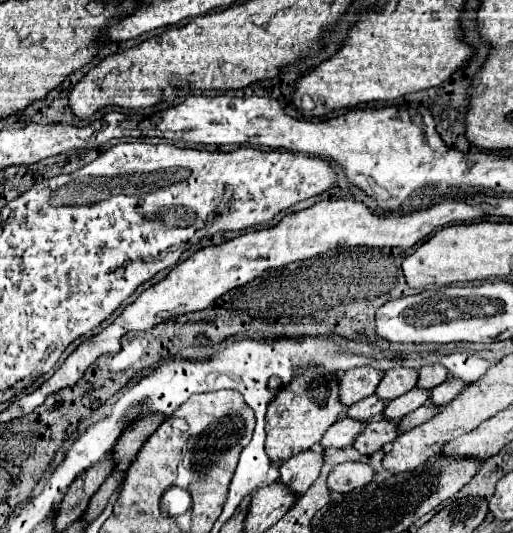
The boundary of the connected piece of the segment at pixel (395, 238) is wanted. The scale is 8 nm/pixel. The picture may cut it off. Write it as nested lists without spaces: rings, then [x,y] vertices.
[[[479,196],[473,202],[451,198],[451,200],[443,200],[429,208],[413,210],[407,214],[377,216],[363,202],[325,200],[325,202],[317,202],[315,206],[307,208],[307,210],[285,216],[273,228],[251,230],[251,232],[247,232],[239,238],[233,238],[229,242],[223,242],[219,246],[201,248],[199,252],[195,252],[193,256],[189,256],[187,260],[177,264],[167,274],[167,278],[163,278],[161,282],[147,288],[101,334],[79,344],[75,348],[75,352],[63,362],[63,366],[45,384],[41,384],[39,390],[21,398],[21,408],[25,412],[33,412],[39,404],[45,402],[45,398],[49,394],[73,386],[99,356],[121,352],[123,334],[127,334],[131,330],[149,330],[155,324],[177,318],[181,314],[203,310],[203,308],[211,306],[217,298],[221,298],[225,292],[245,286],[247,282],[261,276],[265,270],[277,270],[277,268],[283,268],[285,264],[307,260],[307,258],[325,254],[327,250],[339,248],[339,246],[369,246],[369,248],[397,246],[397,248],[407,250],[407,248],[415,246],[419,240],[423,240],[425,236],[429,236],[435,228],[441,228],[447,224],[457,224],[457,222],[473,222],[473,220],[481,218],[481,204],[485,204],[485,202],[491,202],[491,198]]]

